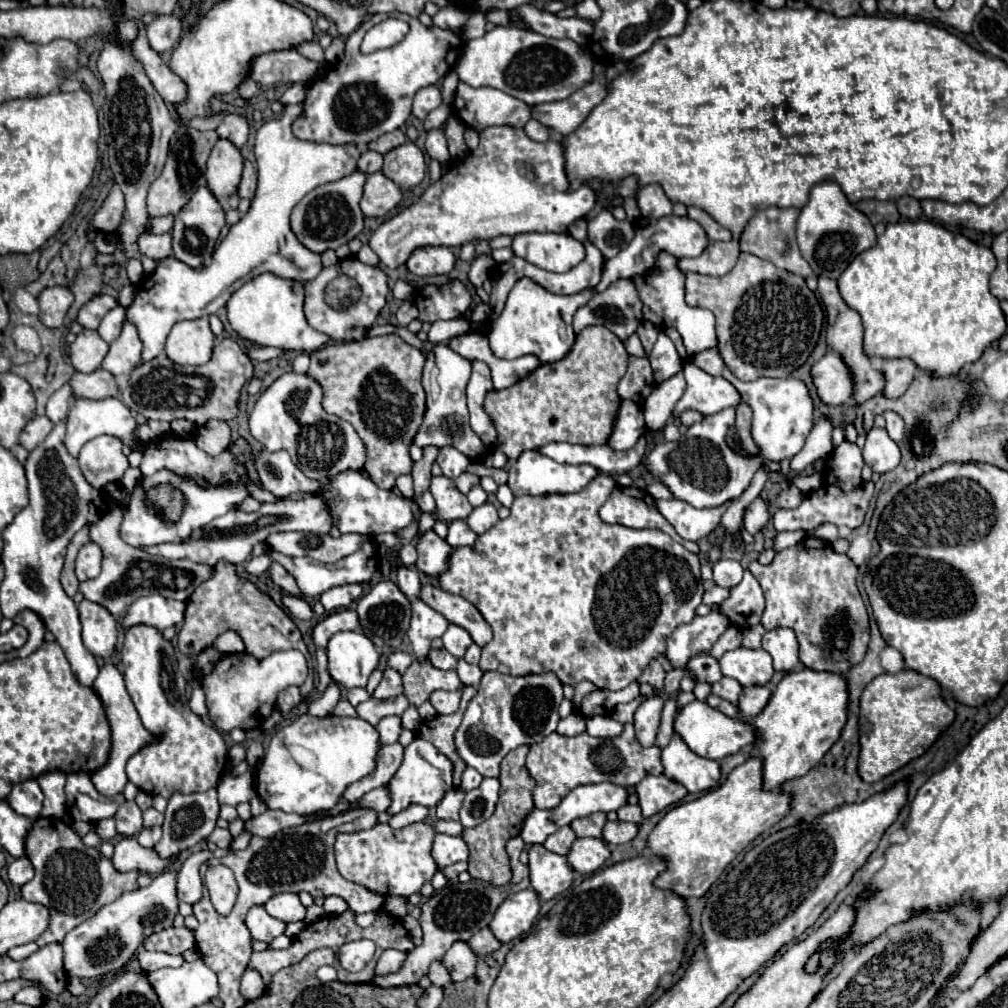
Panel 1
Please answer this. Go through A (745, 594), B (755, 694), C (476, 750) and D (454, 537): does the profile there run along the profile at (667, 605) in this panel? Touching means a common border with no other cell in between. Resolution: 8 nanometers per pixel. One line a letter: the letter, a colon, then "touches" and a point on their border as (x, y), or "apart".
A: apart
B: apart
C: touches (527, 675)
D: touches (467, 545)

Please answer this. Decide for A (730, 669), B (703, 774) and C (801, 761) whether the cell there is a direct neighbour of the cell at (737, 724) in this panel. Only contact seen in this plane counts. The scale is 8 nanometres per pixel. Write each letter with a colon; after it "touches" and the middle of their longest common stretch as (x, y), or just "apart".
A: apart
B: touches (692, 749)
C: touches (754, 729)

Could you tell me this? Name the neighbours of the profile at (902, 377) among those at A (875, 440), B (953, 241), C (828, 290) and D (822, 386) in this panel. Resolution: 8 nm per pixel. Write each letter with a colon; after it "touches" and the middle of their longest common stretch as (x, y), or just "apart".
A: apart
B: touches (904, 357)
C: touches (883, 375)
D: apart

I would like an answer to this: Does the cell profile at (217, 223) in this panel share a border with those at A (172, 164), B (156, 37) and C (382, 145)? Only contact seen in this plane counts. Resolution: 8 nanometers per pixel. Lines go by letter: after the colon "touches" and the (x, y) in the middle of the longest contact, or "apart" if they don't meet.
A: touches (189, 199)
B: apart
C: apart

